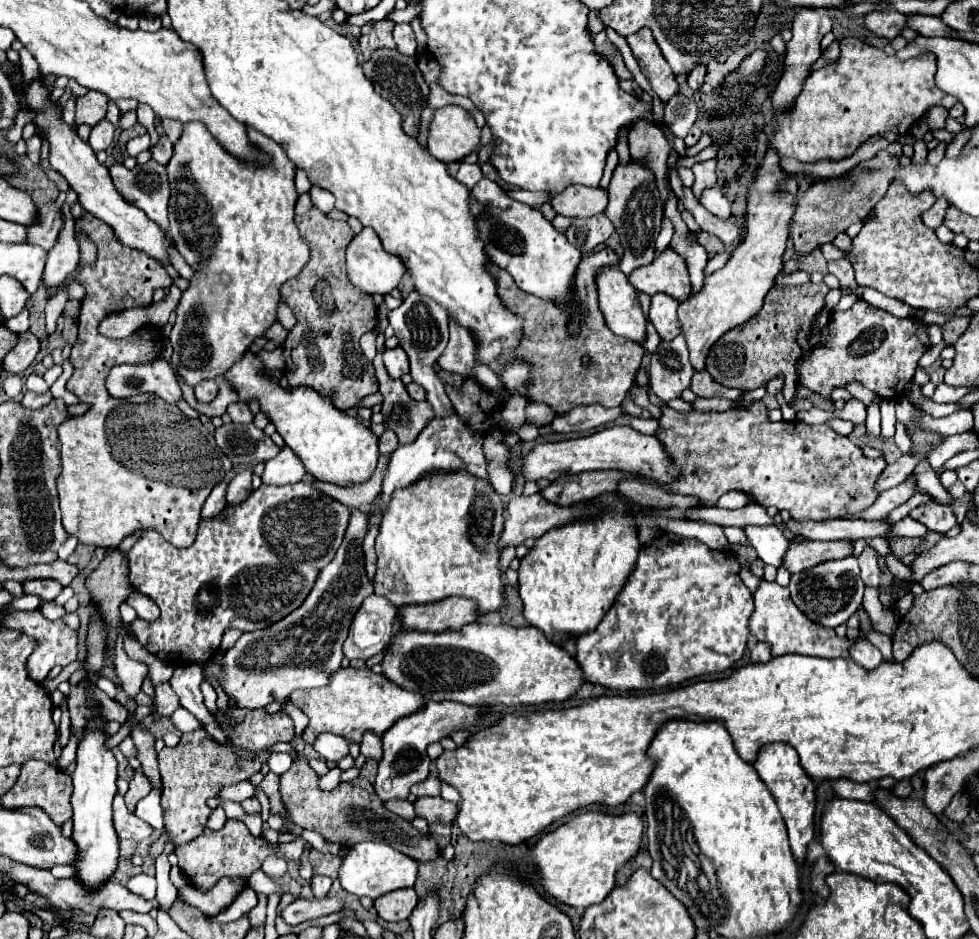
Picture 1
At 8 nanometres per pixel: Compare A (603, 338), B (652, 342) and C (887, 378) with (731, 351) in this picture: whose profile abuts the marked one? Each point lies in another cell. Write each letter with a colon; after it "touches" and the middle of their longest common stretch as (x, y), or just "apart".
A: apart
B: apart
C: touches (795, 365)

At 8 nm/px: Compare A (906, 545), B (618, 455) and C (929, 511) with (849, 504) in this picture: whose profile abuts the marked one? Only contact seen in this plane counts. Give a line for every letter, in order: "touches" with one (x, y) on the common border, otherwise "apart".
A: apart
B: touches (673, 460)
C: apart

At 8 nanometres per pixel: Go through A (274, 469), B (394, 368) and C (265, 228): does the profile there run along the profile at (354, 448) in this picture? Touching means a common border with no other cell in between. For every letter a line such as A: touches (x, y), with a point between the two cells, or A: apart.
A: touches (298, 459)
B: apart
C: touches (235, 363)

